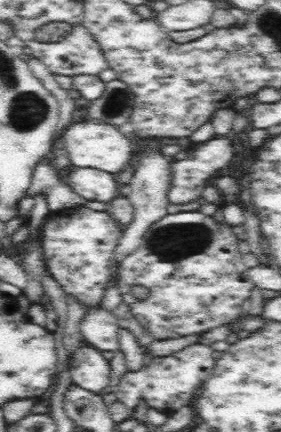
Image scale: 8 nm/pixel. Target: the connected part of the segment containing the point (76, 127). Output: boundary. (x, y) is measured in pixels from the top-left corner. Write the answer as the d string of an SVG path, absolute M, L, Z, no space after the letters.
M100 121L72 123L68 129L62 131L62 147L68 153L72 165L96 168L111 174L128 167L133 151L128 137L120 133L116 125Z

